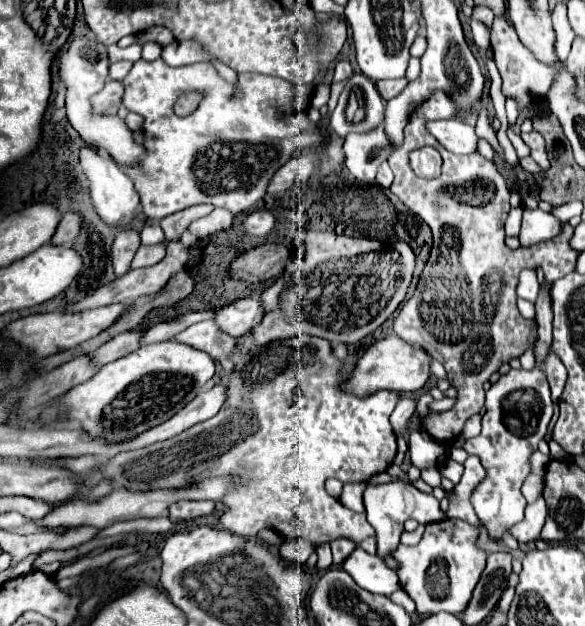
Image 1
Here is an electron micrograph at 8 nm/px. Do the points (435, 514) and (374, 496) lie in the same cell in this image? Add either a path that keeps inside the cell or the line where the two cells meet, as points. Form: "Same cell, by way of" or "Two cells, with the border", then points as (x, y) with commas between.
Same cell, by way of (410, 490), (381, 492)

